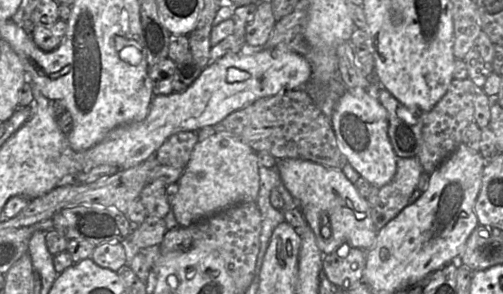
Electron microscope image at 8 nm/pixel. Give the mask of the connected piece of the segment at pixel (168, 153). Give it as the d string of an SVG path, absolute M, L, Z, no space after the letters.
M195 131L177 132L159 147L155 157L161 165L185 169L198 142L198 133Z

